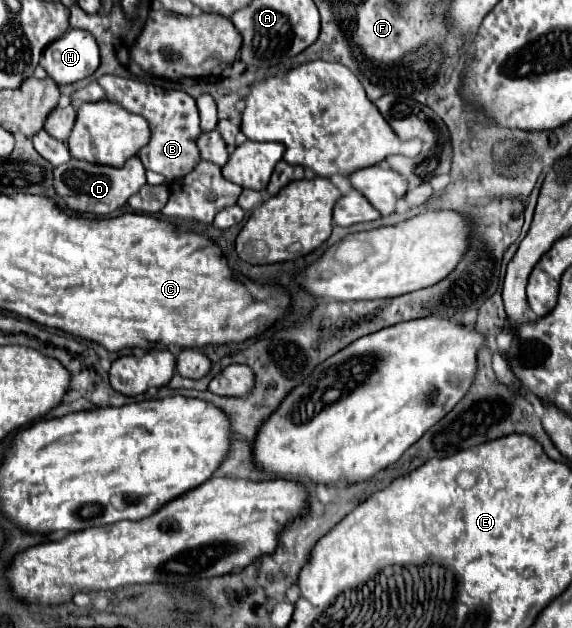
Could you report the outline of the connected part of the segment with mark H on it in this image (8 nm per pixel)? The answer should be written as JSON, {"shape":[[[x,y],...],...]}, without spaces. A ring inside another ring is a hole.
{"shape":[[[69,29],[43,51],[39,65],[57,85],[69,85],[95,73],[99,67],[99,47],[89,31]]]}

